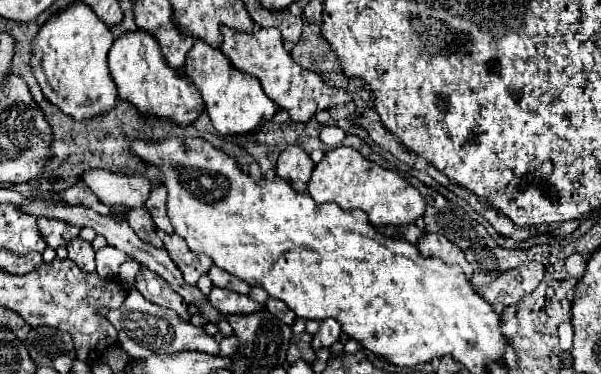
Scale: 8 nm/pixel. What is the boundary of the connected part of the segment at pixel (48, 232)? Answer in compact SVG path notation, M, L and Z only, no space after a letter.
M38 218L38 230L42 238L46 240L46 244L52 248L66 246L72 238L80 234L80 228L60 222L60 220L48 220L48 218Z

